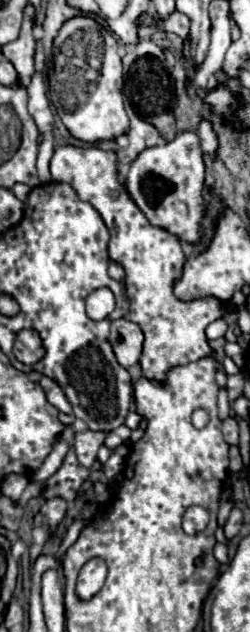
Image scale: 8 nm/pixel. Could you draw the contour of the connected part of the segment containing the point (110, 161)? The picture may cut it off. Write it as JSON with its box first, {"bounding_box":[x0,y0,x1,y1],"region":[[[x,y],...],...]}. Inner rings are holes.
{"bounding_box":[50,147,224,381],"region":[[[58,147],[50,161],[50,173],[54,181],[72,185],[78,197],[86,203],[92,203],[100,215],[114,217],[116,235],[108,243],[108,253],[110,259],[120,263],[126,273],[124,287],[130,301],[128,319],[136,323],[146,337],[140,357],[144,377],[150,381],[162,381],[170,369],[208,357],[212,349],[204,331],[212,321],[224,315],[224,305],[220,305],[216,297],[182,301],[174,295],[174,283],[180,281],[186,263],[180,241],[166,229],[154,227],[138,209],[126,191],[126,185],[118,177],[116,153],[102,151],[98,147]],[[114,251],[120,251],[120,255],[124,251],[124,259],[116,257]]]}

